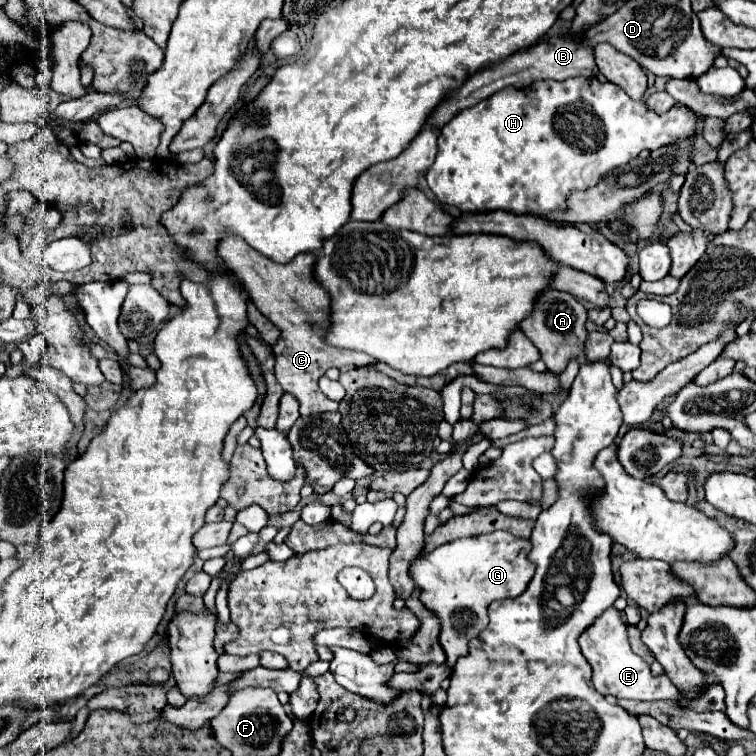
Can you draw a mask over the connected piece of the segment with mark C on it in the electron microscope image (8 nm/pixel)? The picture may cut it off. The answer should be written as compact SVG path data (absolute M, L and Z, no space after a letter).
M224 238L220 242L218 254L224 258L226 266L238 274L242 280L246 292L254 300L256 308L272 320L280 328L280 338L272 346L276 356L276 378L280 380L282 388L290 392L300 402L300 414L320 414L328 410L338 410L338 402L328 400L322 390L318 388L320 376L332 366L374 366L378 364L372 356L364 352L354 350L342 350L336 346L326 344L324 336L328 332L330 322L330 294L326 288L322 288L314 278L314 264L316 254L302 254L296 256L290 264L276 264L264 256L260 256L256 250L248 248L244 240Z

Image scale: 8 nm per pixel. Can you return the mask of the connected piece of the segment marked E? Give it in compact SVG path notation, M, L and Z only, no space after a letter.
M614 606L608 608L584 634L580 636L580 648L592 666L592 684L600 694L612 694L616 698L634 698L634 700L666 700L678 698L678 688L668 680L668 676L652 676L650 666L632 652L626 632L626 622L620 616L620 610Z

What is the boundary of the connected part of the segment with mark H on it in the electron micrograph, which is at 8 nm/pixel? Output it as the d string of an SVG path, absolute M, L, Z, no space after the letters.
M568 78L564 82L542 80L530 88L504 88L488 100L466 108L454 116L440 132L438 156L426 174L430 190L442 204L460 208L462 212L506 210L514 214L536 214L564 210L568 192L588 188L608 170L616 170L634 160L642 150L658 150L678 144L696 132L698 118L676 104L664 114L652 112L648 104L632 100L620 86L598 82L596 78Z

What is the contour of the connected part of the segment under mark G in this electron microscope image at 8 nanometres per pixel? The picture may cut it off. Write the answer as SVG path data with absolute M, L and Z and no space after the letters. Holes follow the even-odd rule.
M496 530L484 536L452 540L428 556L418 556L416 564L412 564L412 578L422 588L420 600L428 610L436 612L442 622L440 644L448 656L450 666L454 666L458 656L468 652L468 642L488 626L490 602L516 598L526 590L528 580L536 570L536 564L528 558L530 548L530 540L516 538L504 530ZM464 610L472 614L472 620L462 628L456 614Z

